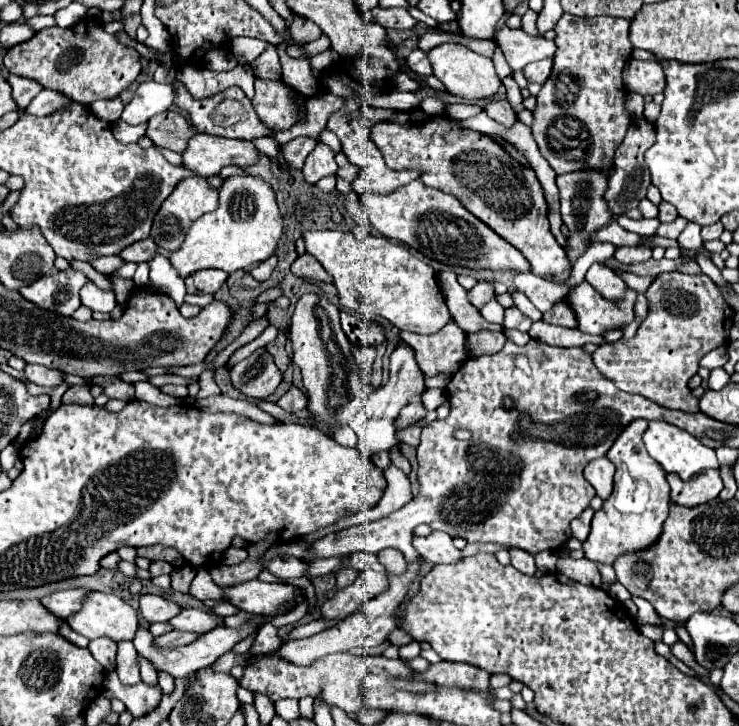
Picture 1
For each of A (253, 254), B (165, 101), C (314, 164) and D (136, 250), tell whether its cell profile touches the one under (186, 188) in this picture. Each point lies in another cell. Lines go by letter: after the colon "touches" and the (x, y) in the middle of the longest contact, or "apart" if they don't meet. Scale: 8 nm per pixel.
A: touches (197, 219)
B: apart
C: apart
D: touches (154, 241)

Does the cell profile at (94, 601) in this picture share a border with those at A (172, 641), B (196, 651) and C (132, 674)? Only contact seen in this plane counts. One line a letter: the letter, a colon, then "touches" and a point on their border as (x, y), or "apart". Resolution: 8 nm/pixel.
A: apart
B: touches (135, 632)
C: touches (124, 640)

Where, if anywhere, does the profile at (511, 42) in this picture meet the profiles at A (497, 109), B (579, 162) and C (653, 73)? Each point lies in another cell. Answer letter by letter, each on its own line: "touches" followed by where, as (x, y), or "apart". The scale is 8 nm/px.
A: apart
B: touches (555, 50)
C: apart

